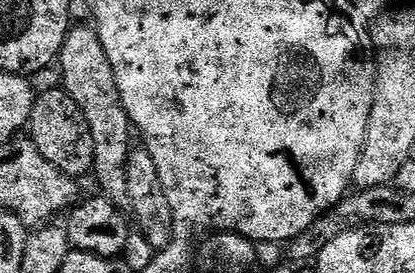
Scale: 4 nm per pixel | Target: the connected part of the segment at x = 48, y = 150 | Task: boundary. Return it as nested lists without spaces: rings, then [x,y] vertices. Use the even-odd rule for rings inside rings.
[[[63,90],[44,92],[32,102],[32,118],[30,121],[30,143],[50,164],[66,176],[80,178],[88,176],[94,162],[94,144],[91,142],[90,130],[81,119],[78,106]]]

